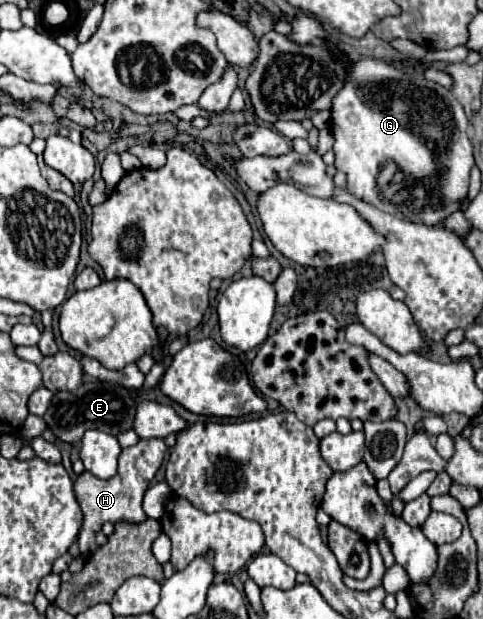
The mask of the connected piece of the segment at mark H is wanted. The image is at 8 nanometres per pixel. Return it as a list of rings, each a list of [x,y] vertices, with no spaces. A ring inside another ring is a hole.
[[[151,438],[151,440],[139,440],[135,446],[123,448],[121,456],[119,456],[119,472],[109,478],[109,480],[101,480],[97,476],[93,476],[91,472],[83,472],[77,480],[75,480],[75,498],[83,510],[83,528],[79,532],[79,550],[81,554],[91,554],[97,548],[95,542],[95,532],[101,530],[103,522],[143,522],[147,516],[141,508],[143,502],[143,494],[151,482],[151,478],[157,474],[163,456],[165,456],[165,442],[163,438]]]

